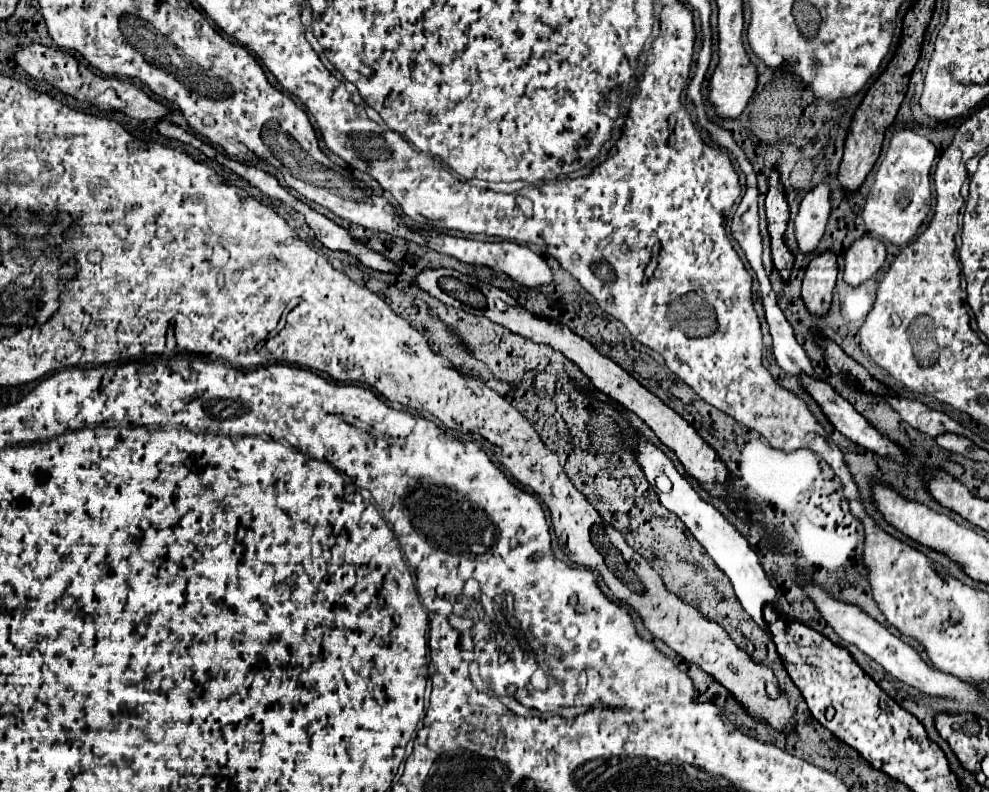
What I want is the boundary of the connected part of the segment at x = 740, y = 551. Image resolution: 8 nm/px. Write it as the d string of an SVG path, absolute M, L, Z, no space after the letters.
M638 440L636 460L642 466L648 482L656 490L656 494L660 498L660 504L664 508L668 508L670 512L674 512L686 524L686 528L692 532L692 536L712 556L712 560L716 562L716 566L730 578L730 582L734 586L734 592L736 592L738 602L742 604L742 608L752 616L752 620L766 634L770 634L768 632L768 624L762 618L762 606L772 604L776 610L780 610L780 606L778 606L778 600L776 600L776 590L770 584L770 580L768 580L768 576L766 576L766 572L764 572L764 568L762 568L762 564L758 560L758 554L750 548L748 540L710 502L704 502L696 494L696 490L690 486L690 482L684 476L678 474L678 470L674 468L674 464L666 458L666 454L662 450L654 448L646 440Z

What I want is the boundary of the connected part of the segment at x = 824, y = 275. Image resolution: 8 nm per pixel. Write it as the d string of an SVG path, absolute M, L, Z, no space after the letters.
M824 252L808 264L802 282L802 300L810 314L824 318L830 312L836 274L836 254L832 252Z

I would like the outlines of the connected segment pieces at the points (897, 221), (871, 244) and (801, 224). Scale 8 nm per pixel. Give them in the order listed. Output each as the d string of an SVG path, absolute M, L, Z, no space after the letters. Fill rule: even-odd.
M900 130L892 136L888 154L878 168L876 182L870 188L866 206L862 210L862 218L870 232L890 240L896 246L908 244L918 234L932 208L930 168L934 158L936 148L928 138L918 136L912 130Z
M864 236L846 250L844 258L844 282L850 286L860 286L880 270L886 260L886 248L880 240Z
M824 182L812 188L800 202L800 210L794 220L794 234L796 234L796 244L800 254L808 256L816 252L818 242L824 236L830 208L832 208L830 186Z

